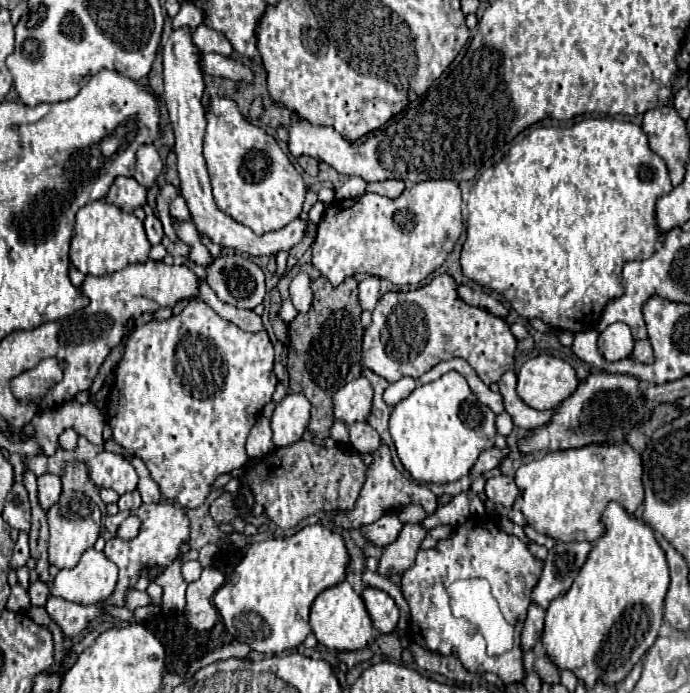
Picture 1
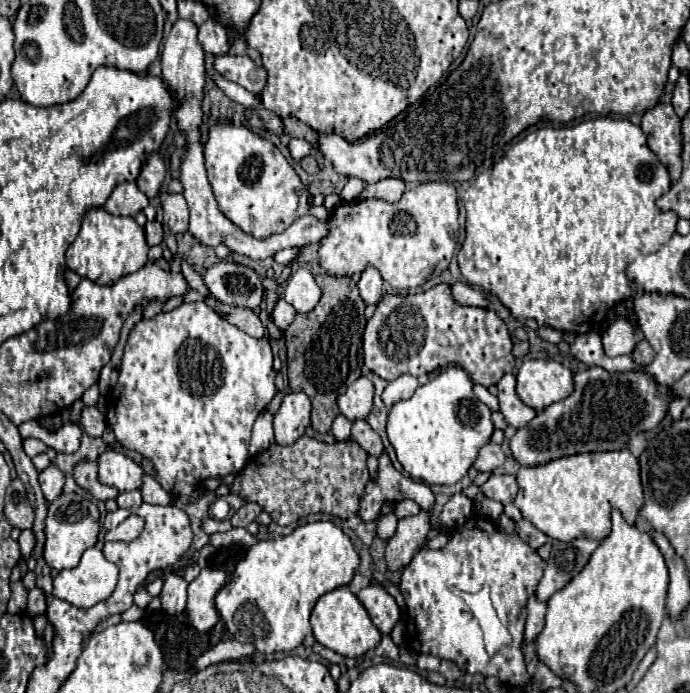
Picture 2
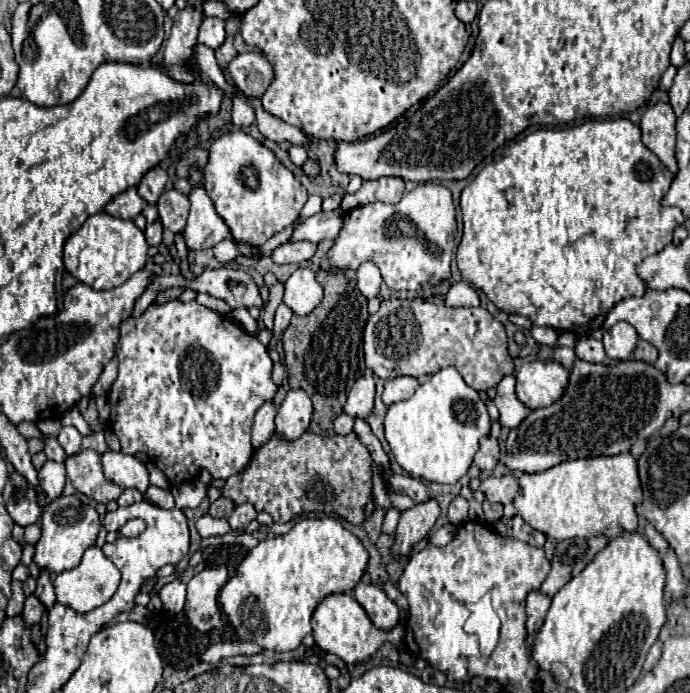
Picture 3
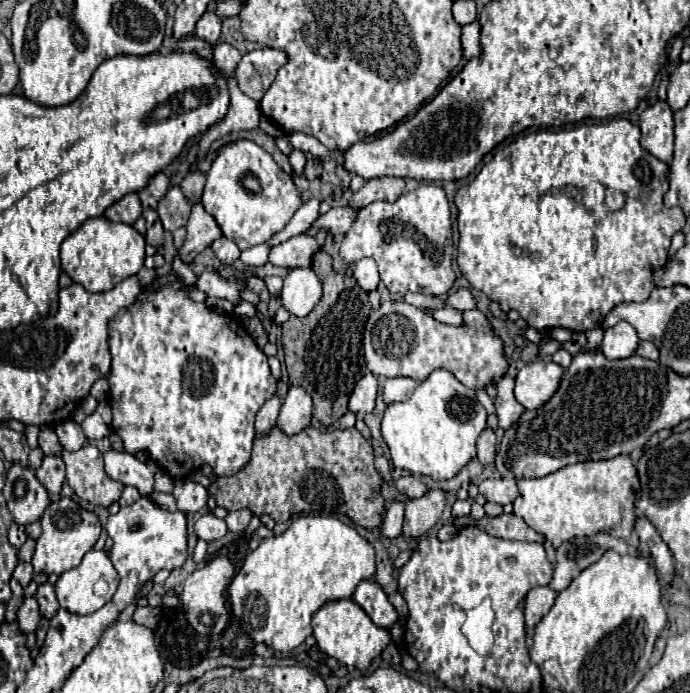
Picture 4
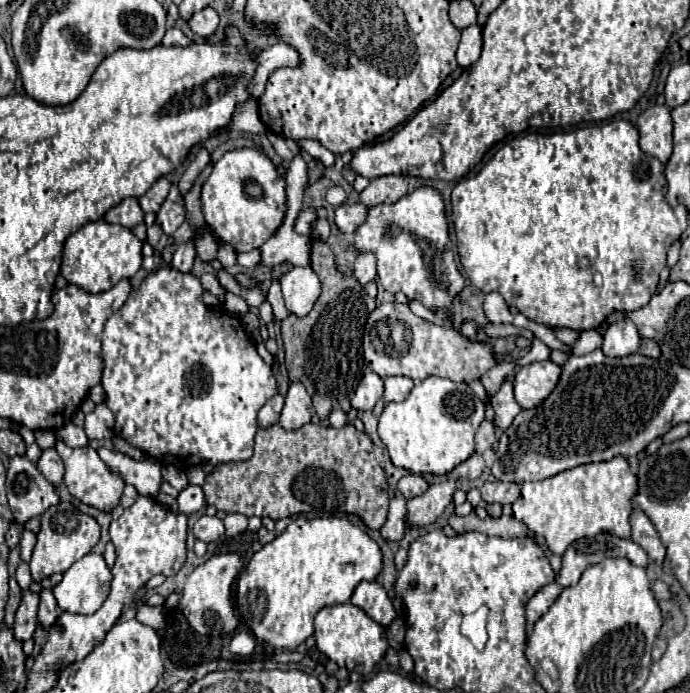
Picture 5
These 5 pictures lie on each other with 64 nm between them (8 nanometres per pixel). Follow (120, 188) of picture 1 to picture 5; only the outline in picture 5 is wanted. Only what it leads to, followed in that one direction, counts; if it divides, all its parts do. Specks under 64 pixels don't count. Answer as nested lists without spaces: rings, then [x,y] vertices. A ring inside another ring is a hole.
[[[126,198],[108,210],[104,214],[104,220],[110,224],[122,224],[126,228],[134,228],[138,222],[144,220],[144,212],[136,198]]]

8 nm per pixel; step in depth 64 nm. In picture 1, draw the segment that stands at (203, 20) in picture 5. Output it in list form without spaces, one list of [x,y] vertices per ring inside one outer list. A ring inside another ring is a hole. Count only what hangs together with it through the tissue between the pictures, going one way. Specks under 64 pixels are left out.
[[[200,24],[192,32],[192,42],[194,42],[194,46],[198,46],[200,52],[216,52],[222,56],[230,56],[234,52],[232,44],[226,40],[226,36],[222,36],[222,32],[212,30],[204,24]]]

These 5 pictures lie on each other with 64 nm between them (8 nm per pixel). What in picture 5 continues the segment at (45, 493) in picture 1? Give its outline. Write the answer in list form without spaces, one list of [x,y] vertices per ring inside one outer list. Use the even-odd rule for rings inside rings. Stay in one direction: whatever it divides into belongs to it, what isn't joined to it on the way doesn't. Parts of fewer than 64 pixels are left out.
[[[48,448],[48,450],[42,452],[40,462],[38,462],[38,470],[42,472],[42,476],[44,476],[54,488],[58,488],[60,482],[63,481],[65,467],[62,465],[62,460],[60,460],[60,456],[54,448]]]

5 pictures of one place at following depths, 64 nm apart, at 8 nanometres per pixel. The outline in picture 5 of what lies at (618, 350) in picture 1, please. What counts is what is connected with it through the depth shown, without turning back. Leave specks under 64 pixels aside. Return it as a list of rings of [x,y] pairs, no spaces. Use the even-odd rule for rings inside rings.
[[[618,320],[614,324],[608,326],[606,334],[604,334],[604,344],[602,344],[602,352],[610,358],[620,358],[620,356],[630,356],[634,352],[638,352],[640,346],[640,334],[634,328],[634,324],[630,320]]]

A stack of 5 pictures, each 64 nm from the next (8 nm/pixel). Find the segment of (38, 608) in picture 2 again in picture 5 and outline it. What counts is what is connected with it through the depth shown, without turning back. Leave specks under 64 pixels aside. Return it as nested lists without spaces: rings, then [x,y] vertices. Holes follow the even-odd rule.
[[[24,590],[22,592],[22,602],[20,608],[16,610],[16,622],[14,622],[14,636],[18,640],[28,640],[32,638],[36,626],[38,626],[38,594]]]

